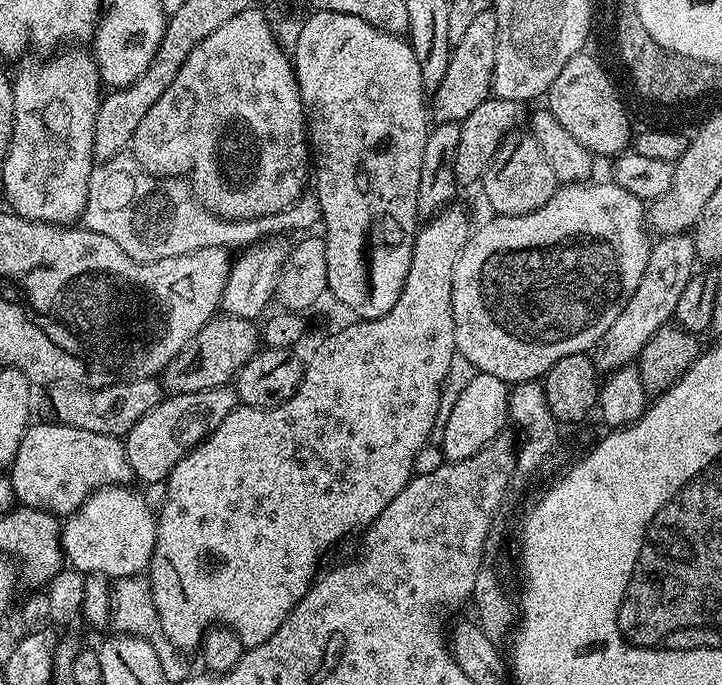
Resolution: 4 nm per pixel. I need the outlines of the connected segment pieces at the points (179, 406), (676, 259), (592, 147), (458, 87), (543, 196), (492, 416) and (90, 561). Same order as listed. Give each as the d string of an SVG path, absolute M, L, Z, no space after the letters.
M232 386L211 388L201 392L178 392L161 400L158 406L154 406L154 410L150 410L134 425L134 430L130 430L128 435L123 437L126 458L132 467L133 477L144 484L163 485L181 458L190 450L197 448L214 429L222 426L222 418L226 418L226 414L233 412L236 407L238 397L235 387Z
M691 235L661 236L653 243L652 253L646 262L646 270L642 274L642 282L638 282L638 290L626 302L622 314L614 321L614 326L602 334L590 355L596 363L596 371L607 374L615 368L621 368L633 363L639 357L642 346L654 338L654 334L663 324L669 323L675 317L678 298L686 282L694 275L698 268L696 247Z
M581 50L566 62L566 66L562 66L562 74L558 74L548 87L546 107L593 157L615 158L629 147L633 139L634 128L628 125L630 113L624 108L617 85L594 57L587 56L587 51Z
M489 10L478 14L466 35L457 44L452 45L452 57L446 66L446 78L434 90L436 98L430 102L431 117L437 122L462 121L482 102L486 102L492 96L492 79L494 78L494 62L500 49L498 38L498 18L495 11Z
M513 130L504 137L482 177L484 196L493 208L491 211L498 216L530 214L546 206L558 187L554 170L550 170L550 162L546 162L546 154L542 154L538 142L534 142L531 131L520 131Z
M476 372L470 378L470 382L466 382L466 386L459 389L455 395L456 401L453 402L448 417L447 412L443 417L444 433L438 441L443 459L448 462L465 460L478 454L478 450L482 450L490 441L501 435L507 429L504 427L509 427L510 424L508 414L510 386L502 378L494 374Z
M132 486L99 488L62 524L62 547L67 563L83 574L107 578L139 576L154 554L157 513Z

